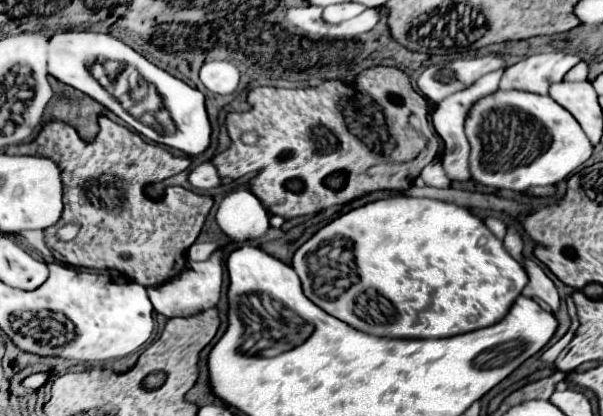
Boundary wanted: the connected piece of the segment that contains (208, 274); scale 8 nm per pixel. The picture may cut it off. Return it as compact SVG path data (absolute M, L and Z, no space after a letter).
M218 248L214 256L206 262L188 262L188 268L174 280L162 284L162 286L150 286L148 296L154 304L154 310L164 314L166 318L174 316L192 316L198 314L206 308L212 308L220 302L220 292L222 292L222 250Z

